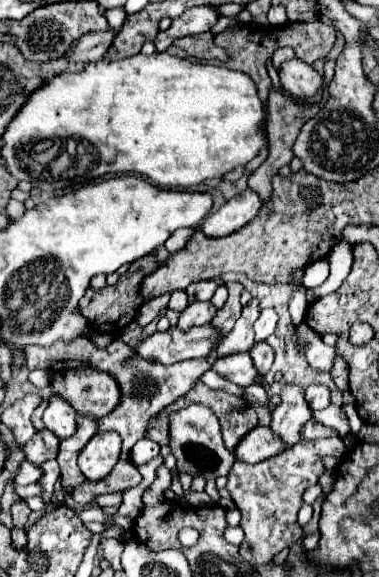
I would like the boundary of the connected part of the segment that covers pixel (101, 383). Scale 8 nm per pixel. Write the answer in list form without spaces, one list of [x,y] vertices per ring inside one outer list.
[[[92,370],[60,372],[52,378],[50,386],[54,388],[54,396],[64,398],[78,414],[88,418],[100,418],[112,412],[120,400],[116,382],[108,374],[92,374]]]

